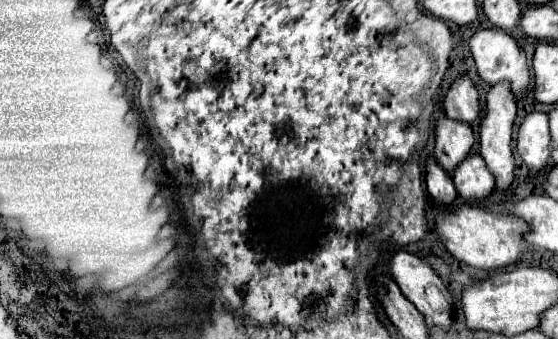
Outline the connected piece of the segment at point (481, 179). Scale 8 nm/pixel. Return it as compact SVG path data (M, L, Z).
M470 153L452 173L456 191L466 201L484 199L494 189L494 175L488 173L488 167L480 153Z

